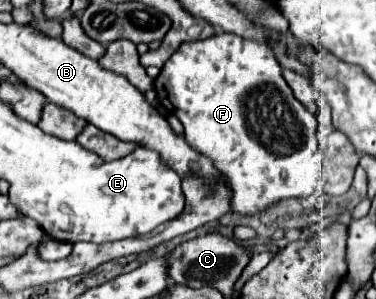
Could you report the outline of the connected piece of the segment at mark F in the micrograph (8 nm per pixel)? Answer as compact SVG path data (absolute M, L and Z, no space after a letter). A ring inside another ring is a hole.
M217 25L214 29L214 37L182 43L166 61L154 81L158 101L180 119L186 131L186 143L200 155L212 159L220 173L228 175L234 189L234 213L258 215L282 199L306 197L306 173L322 171L322 157L316 141L316 117L304 105L296 103L270 47L248 43L248 39L240 39L238 35L228 35Z

